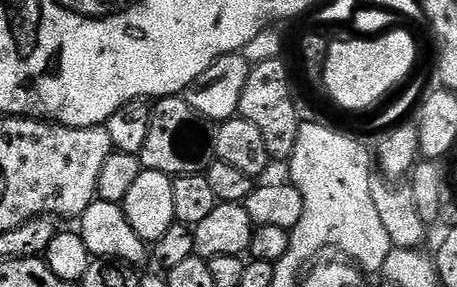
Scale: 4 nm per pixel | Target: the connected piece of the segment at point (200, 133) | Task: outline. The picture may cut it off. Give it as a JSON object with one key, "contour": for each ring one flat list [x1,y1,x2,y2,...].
{"contour":[[180,96,161,98,152,106,150,132,146,132,146,144,140,149,140,165,143,169,163,174,204,174,217,161,212,143,213,127,207,118,194,112,187,100]]}

